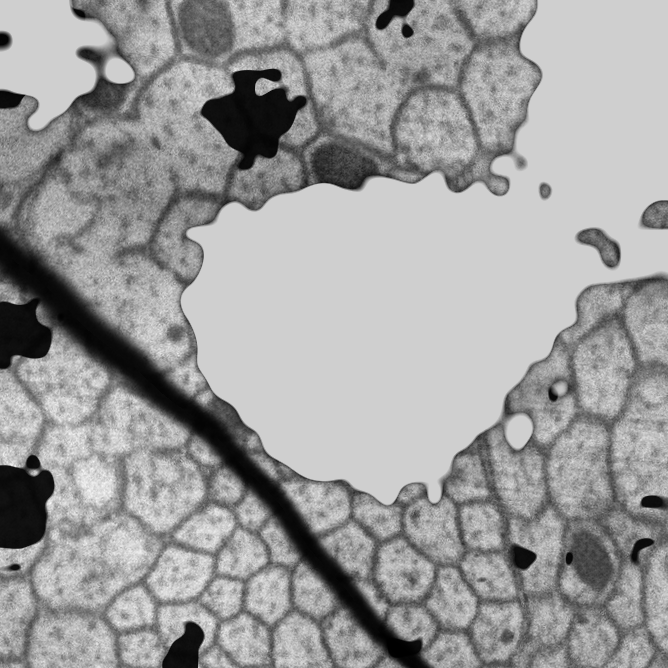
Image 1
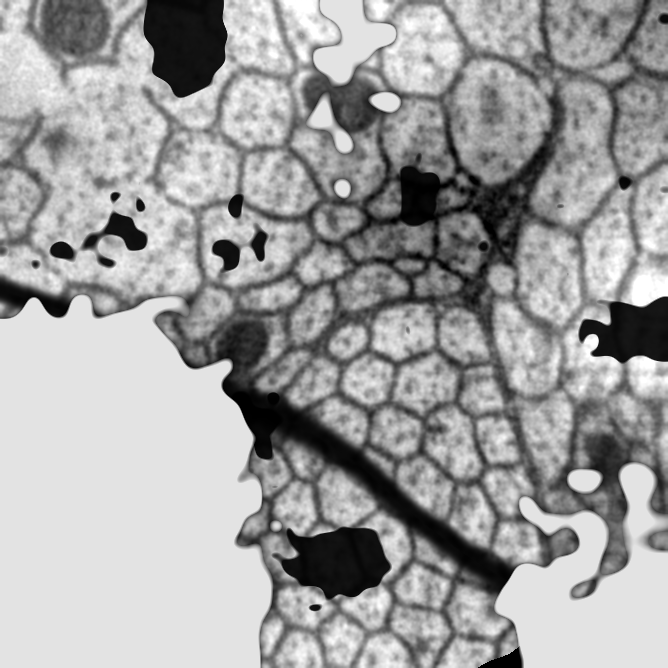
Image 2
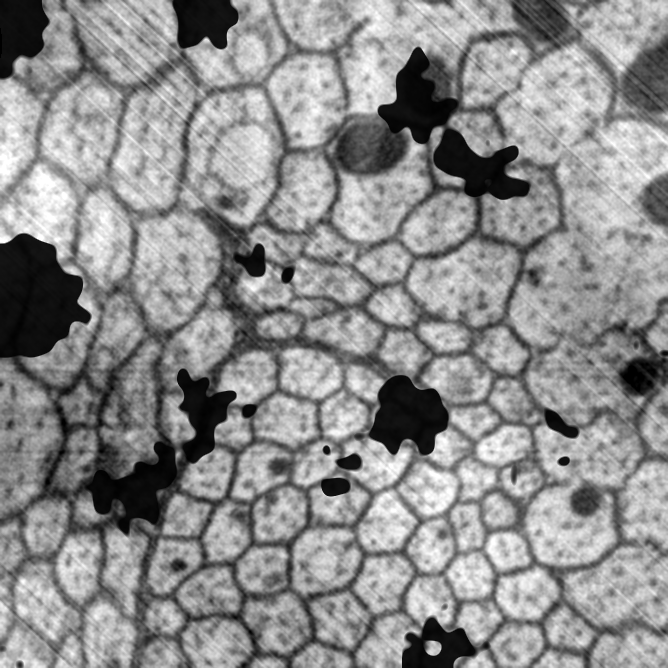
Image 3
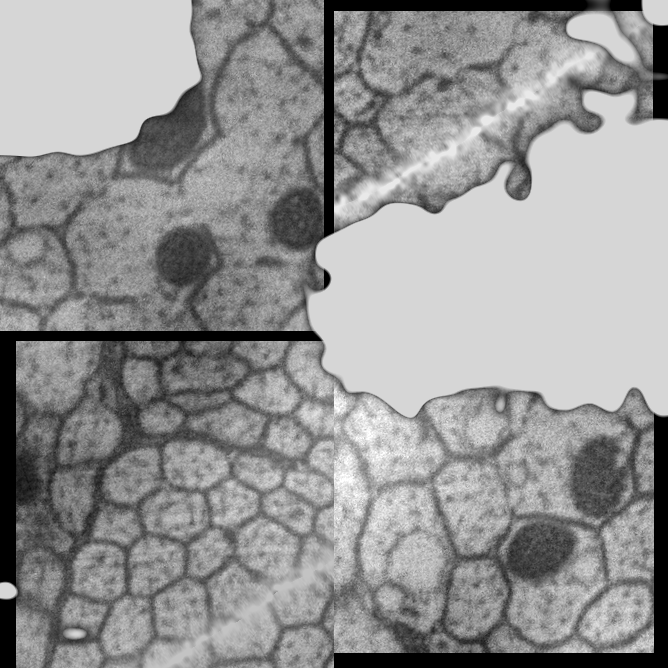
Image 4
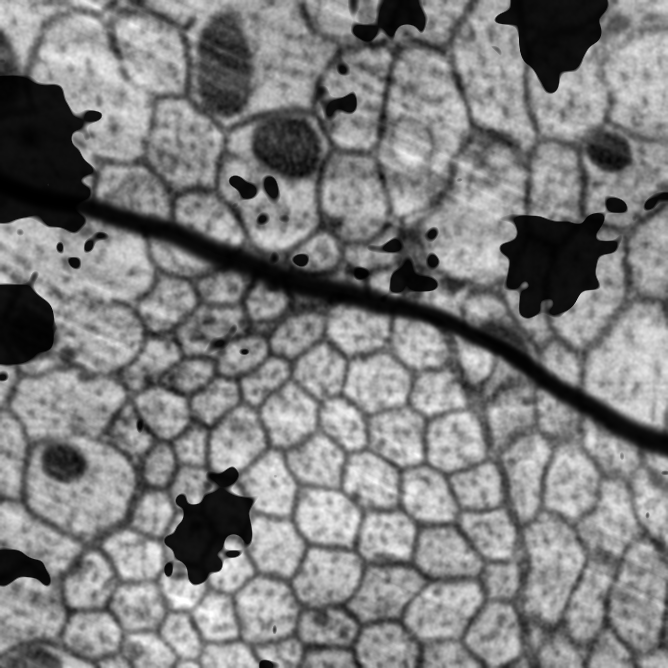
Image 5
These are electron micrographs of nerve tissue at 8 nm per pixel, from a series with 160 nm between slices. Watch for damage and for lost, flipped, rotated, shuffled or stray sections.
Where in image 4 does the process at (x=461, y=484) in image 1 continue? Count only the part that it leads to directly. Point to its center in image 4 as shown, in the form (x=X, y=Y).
(x=114, y=523)

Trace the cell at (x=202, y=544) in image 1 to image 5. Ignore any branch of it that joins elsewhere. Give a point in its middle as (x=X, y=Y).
(x=151, y=515)

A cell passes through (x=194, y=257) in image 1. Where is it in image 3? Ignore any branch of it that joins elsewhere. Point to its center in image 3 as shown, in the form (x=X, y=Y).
(x=524, y=221)

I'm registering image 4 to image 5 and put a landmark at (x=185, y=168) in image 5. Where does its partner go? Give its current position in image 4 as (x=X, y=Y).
(x=641, y=556)

